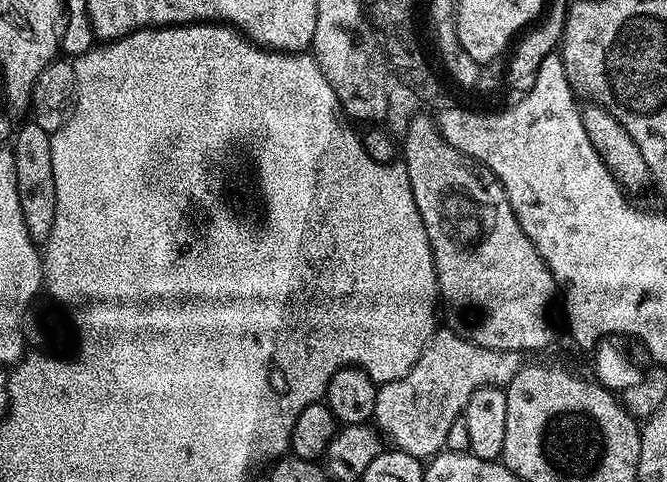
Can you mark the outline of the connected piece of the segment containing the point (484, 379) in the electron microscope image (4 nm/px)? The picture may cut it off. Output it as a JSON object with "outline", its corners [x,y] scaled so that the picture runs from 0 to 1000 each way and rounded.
{"outline":[[[676,685],[655,687],[633,726],[627,751],[603,784],[583,797],[571,797],[564,809],[564,840],[558,871],[571,907],[582,913],[589,932],[607,938],[625,950],[646,950],[666,929],[669,898],[682,871],[691,869],[699,834],[705,834],[705,817],[714,805],[733,801],[759,801],[777,776],[783,761],[783,739],[777,730],[748,730],[717,718],[697,697]]]}

